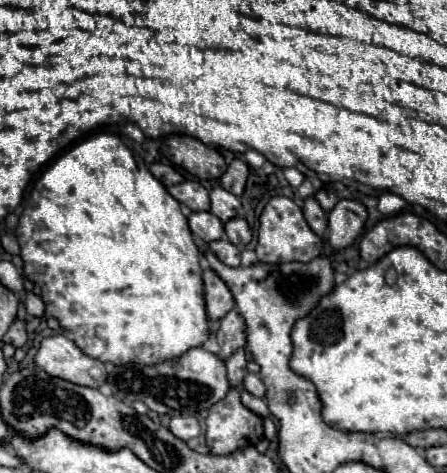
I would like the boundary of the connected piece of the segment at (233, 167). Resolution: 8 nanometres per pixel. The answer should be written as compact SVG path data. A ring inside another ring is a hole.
M235 158L235 160L229 164L227 172L221 176L221 186L223 186L225 190L229 190L229 192L241 196L243 190L245 190L247 176L249 176L249 166L247 166L247 162Z

